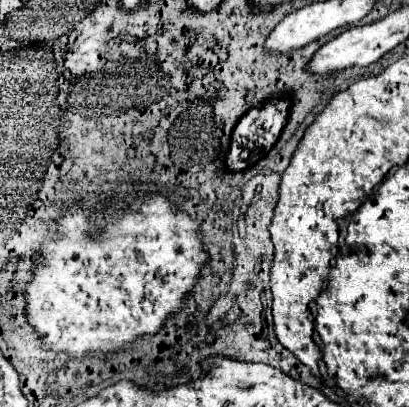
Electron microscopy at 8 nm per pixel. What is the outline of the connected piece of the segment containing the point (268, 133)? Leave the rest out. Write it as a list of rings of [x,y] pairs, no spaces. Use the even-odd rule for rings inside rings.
[[[269,100],[253,110],[249,110],[241,122],[237,122],[233,134],[231,134],[231,146],[225,158],[225,170],[227,172],[243,172],[251,166],[255,166],[265,154],[275,146],[289,114],[289,102],[287,100]]]

